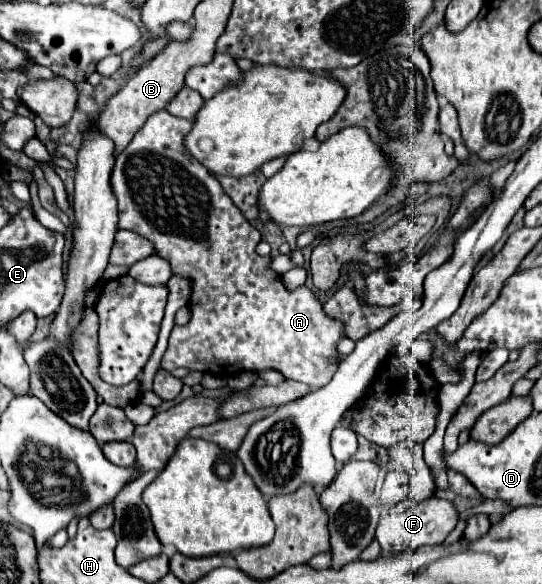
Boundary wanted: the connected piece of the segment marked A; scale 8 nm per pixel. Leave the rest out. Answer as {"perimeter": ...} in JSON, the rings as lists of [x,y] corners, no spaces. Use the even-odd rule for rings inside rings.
{"perimeter":[[[158,111],[154,113],[152,117],[148,117],[148,121],[144,123],[144,127],[140,127],[140,131],[136,131],[134,139],[130,141],[130,145],[116,157],[116,163],[114,163],[114,169],[112,169],[112,177],[110,177],[110,183],[112,183],[112,191],[118,199],[118,229],[130,229],[134,233],[138,233],[140,237],[148,239],[152,245],[154,245],[154,253],[160,255],[162,259],[166,259],[170,263],[170,269],[176,277],[184,277],[192,283],[192,297],[190,297],[190,321],[180,327],[180,325],[174,325],[172,333],[170,333],[170,341],[168,341],[168,349],[162,357],[162,367],[166,371],[174,371],[176,367],[186,367],[190,371],[202,371],[202,373],[212,373],[212,375],[218,375],[218,377],[230,377],[232,373],[240,373],[240,371],[264,371],[264,369],[276,369],[280,371],[286,379],[294,379],[294,381],[302,381],[306,385],[310,385],[312,389],[320,389],[324,385],[330,383],[330,379],[334,377],[340,361],[342,361],[342,355],[338,353],[336,345],[338,341],[342,341],[346,337],[346,323],[340,321],[340,319],[332,319],[324,313],[324,305],[322,301],[314,295],[314,291],[310,291],[306,285],[290,291],[286,289],[286,285],[282,283],[282,275],[276,273],[272,267],[270,267],[270,255],[262,257],[256,253],[256,245],[260,241],[260,233],[256,227],[252,227],[246,217],[240,213],[240,209],[232,203],[232,199],[224,193],[224,189],[220,187],[218,179],[202,165],[198,163],[196,159],[192,159],[192,155],[184,149],[184,135],[190,131],[192,123],[190,121],[184,121],[184,119],[178,119],[178,117],[172,117],[168,111]]]}

